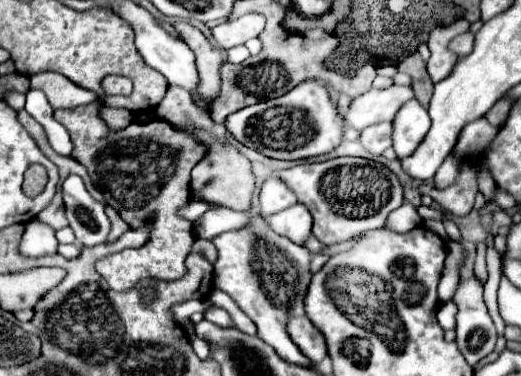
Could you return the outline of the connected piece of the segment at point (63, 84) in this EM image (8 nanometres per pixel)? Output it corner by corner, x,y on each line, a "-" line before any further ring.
52,71
36,73
32,75
30,81
32,81
30,87
38,87
46,93
54,109
74,109
78,105
94,103
98,99
96,93
80,89
78,85
74,85
70,79
66,79
60,73
52,73

